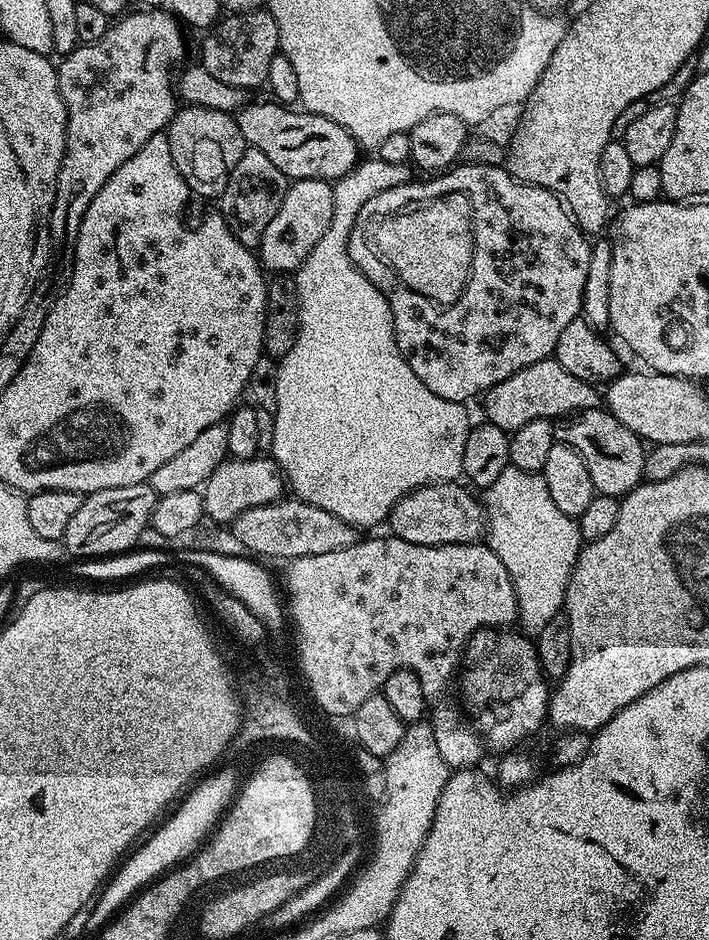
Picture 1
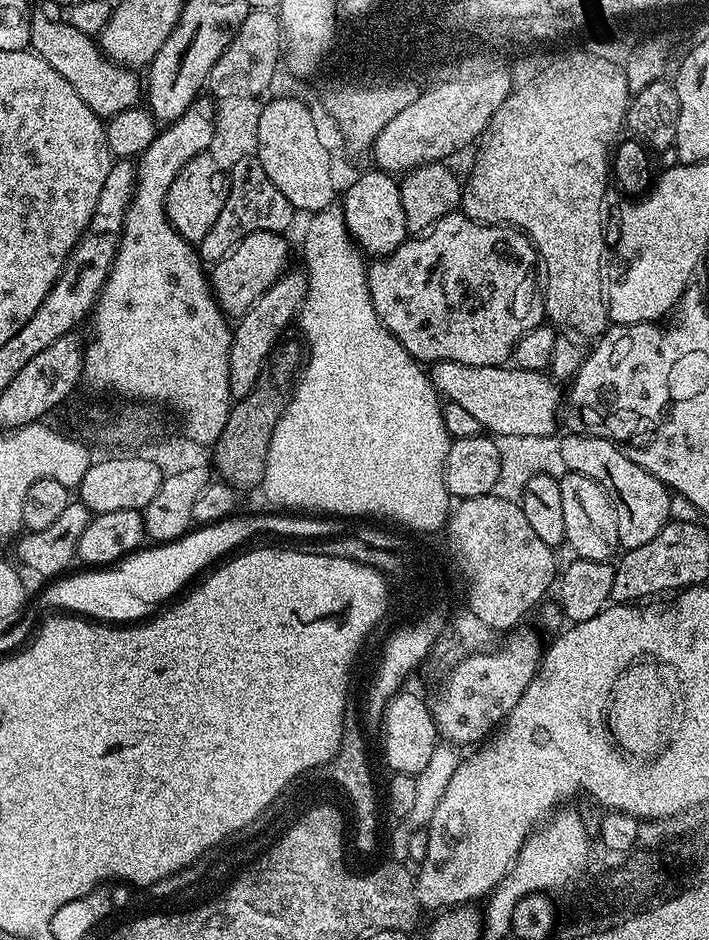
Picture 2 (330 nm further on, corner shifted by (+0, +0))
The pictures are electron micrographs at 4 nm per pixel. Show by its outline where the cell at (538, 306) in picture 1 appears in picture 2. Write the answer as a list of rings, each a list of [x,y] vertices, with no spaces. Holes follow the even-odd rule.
[[[456,212],[446,214],[427,232],[417,235],[415,238],[406,239],[389,256],[373,259],[367,265],[368,289],[372,305],[378,318],[390,330],[390,334],[394,334],[394,338],[398,338],[398,342],[402,342],[402,346],[414,359],[425,365],[431,366],[438,362],[462,362],[466,366],[504,366],[512,360],[512,352],[522,338],[522,334],[534,330],[546,320],[542,280],[538,275],[538,253],[532,245],[531,239],[525,236],[523,231],[499,224],[477,224],[476,221],[467,218],[461,219],[461,224],[456,225],[457,218]]]

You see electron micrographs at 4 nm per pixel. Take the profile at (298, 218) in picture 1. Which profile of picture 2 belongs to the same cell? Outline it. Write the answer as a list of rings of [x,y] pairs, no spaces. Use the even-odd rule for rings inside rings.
[[[259,232],[250,234],[250,238],[242,238],[238,246],[226,258],[222,258],[217,264],[211,265],[210,283],[212,293],[216,296],[220,309],[229,318],[239,318],[244,316],[278,282],[278,278],[289,271],[288,264],[288,244],[285,237],[278,232]]]

